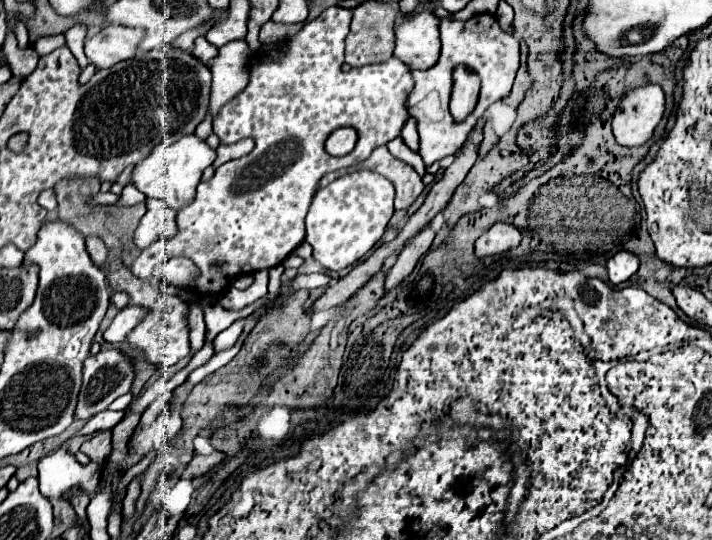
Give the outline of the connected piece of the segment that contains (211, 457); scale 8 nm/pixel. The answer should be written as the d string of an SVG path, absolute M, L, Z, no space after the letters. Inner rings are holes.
M212 452L212 454L208 454L208 456L204 456L204 454L194 454L194 458L190 460L190 464L184 468L182 478L194 478L194 476L198 476L198 474L204 474L204 472L208 472L212 466L220 464L222 460L224 460L224 454L222 454L222 452Z

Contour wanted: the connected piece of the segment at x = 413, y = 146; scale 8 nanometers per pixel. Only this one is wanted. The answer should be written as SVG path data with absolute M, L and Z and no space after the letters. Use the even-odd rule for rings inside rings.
M408 120L408 124L400 130L400 138L410 150L418 152L418 132L416 132L416 124L412 120Z

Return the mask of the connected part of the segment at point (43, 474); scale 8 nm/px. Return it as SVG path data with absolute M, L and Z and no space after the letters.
M58 448L56 452L44 456L38 462L38 484L40 484L40 492L46 498L54 498L54 496L64 498L64 492L70 490L72 486L82 486L86 490L86 494L92 494L98 486L98 464L90 462L88 466L82 466L74 458L74 454L70 454L66 448Z

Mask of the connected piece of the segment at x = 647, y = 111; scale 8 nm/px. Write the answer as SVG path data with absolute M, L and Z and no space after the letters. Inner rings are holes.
M658 84L624 90L612 118L612 132L620 146L642 146L652 138L666 108L664 92Z

